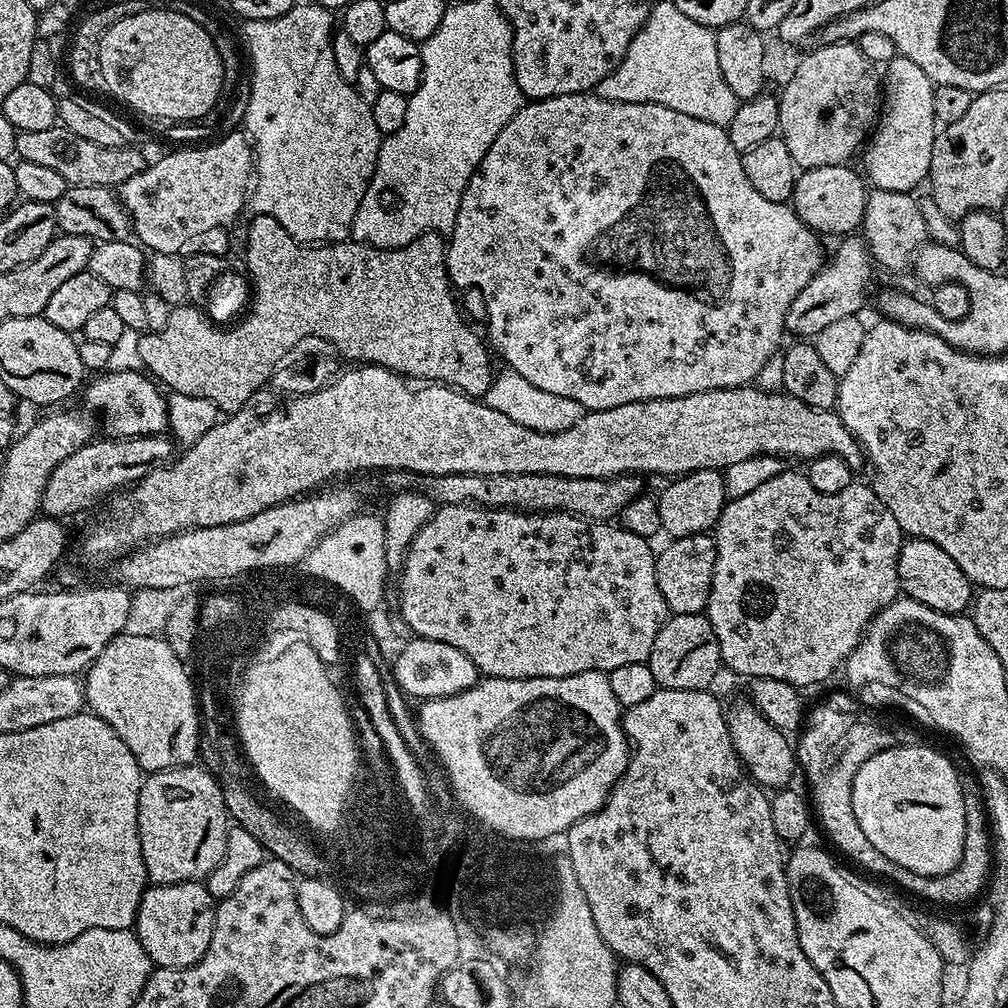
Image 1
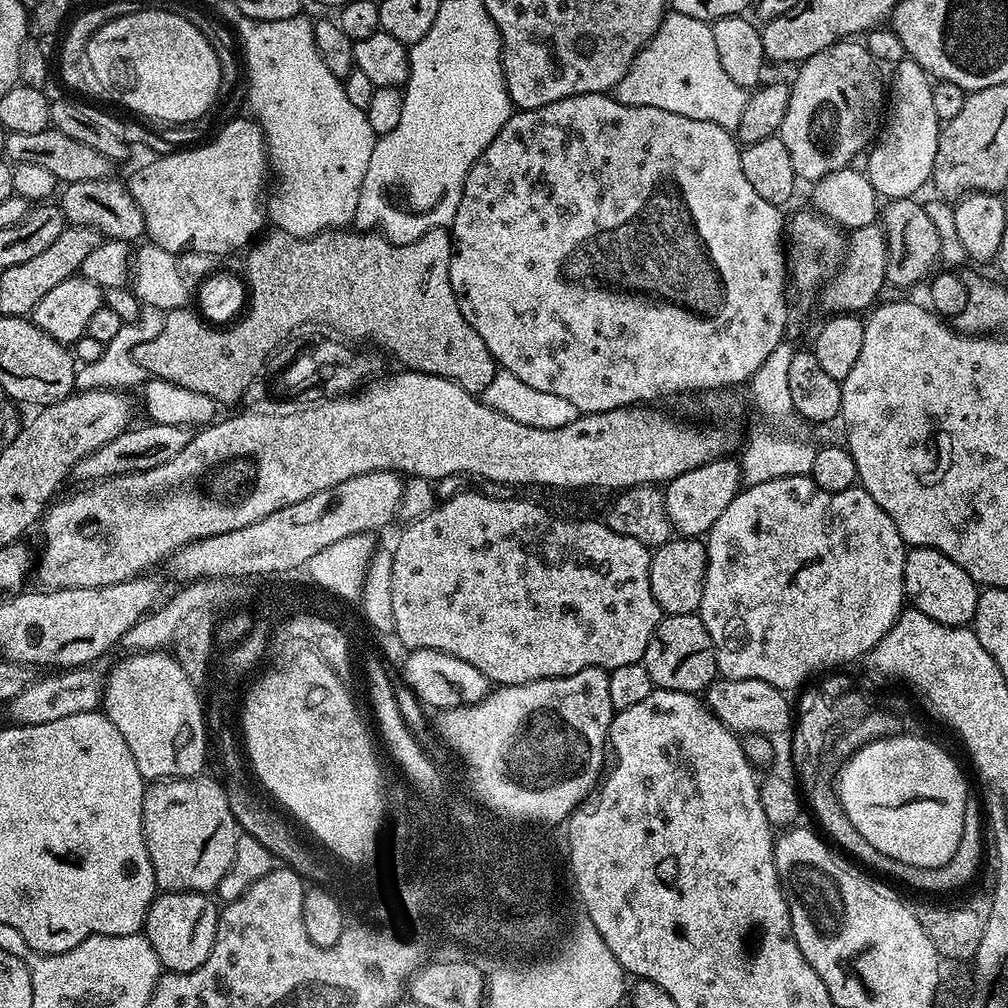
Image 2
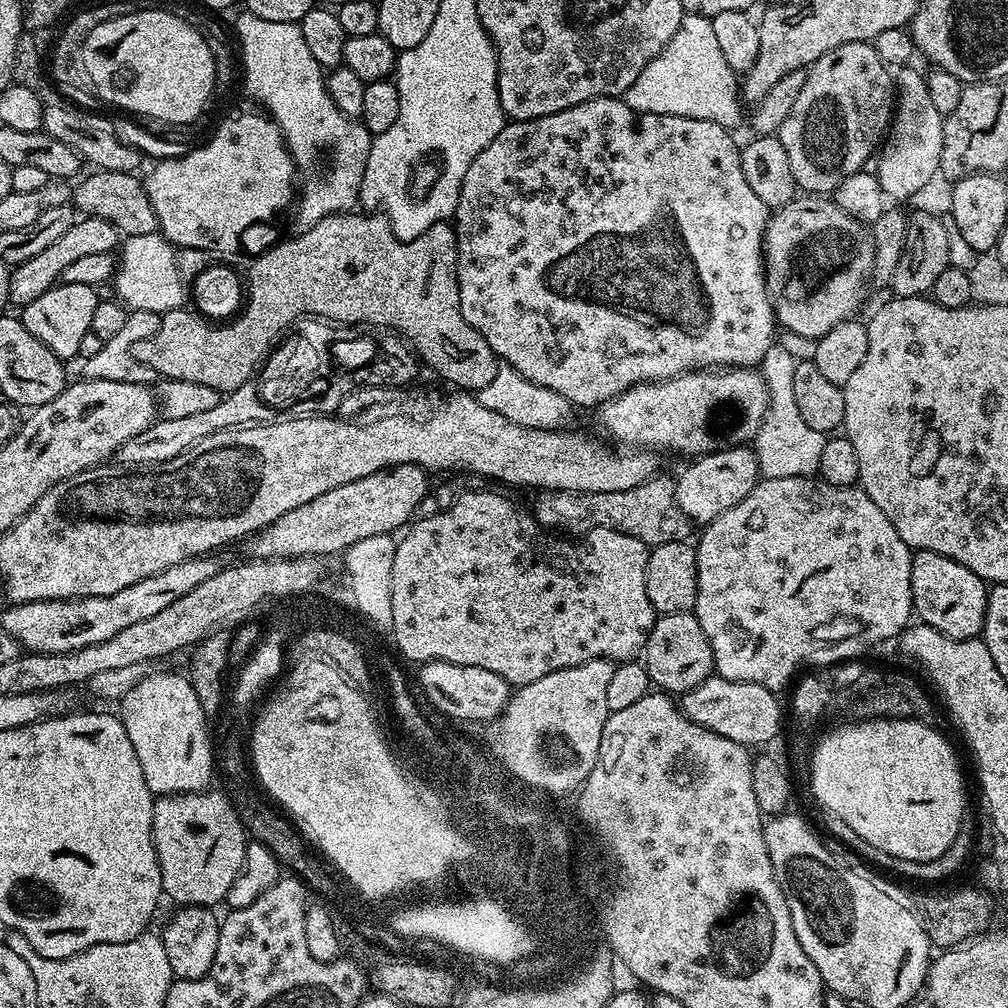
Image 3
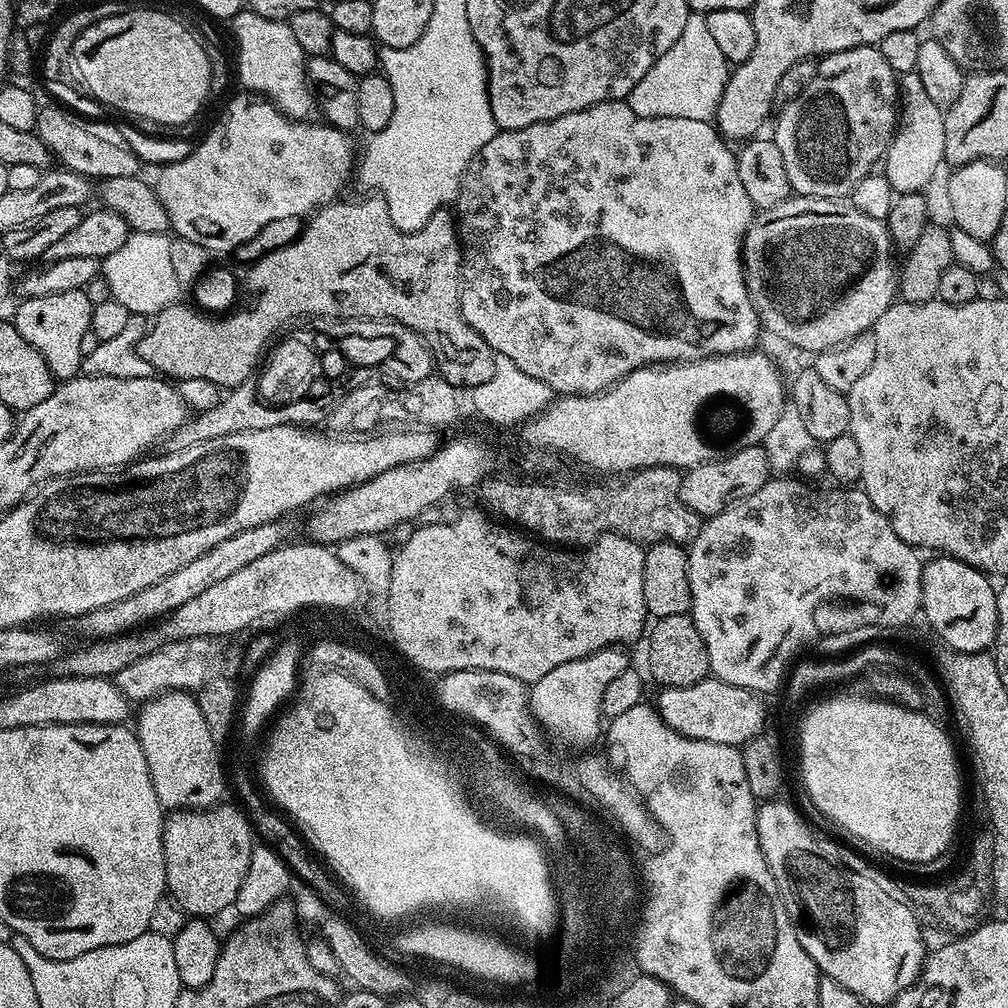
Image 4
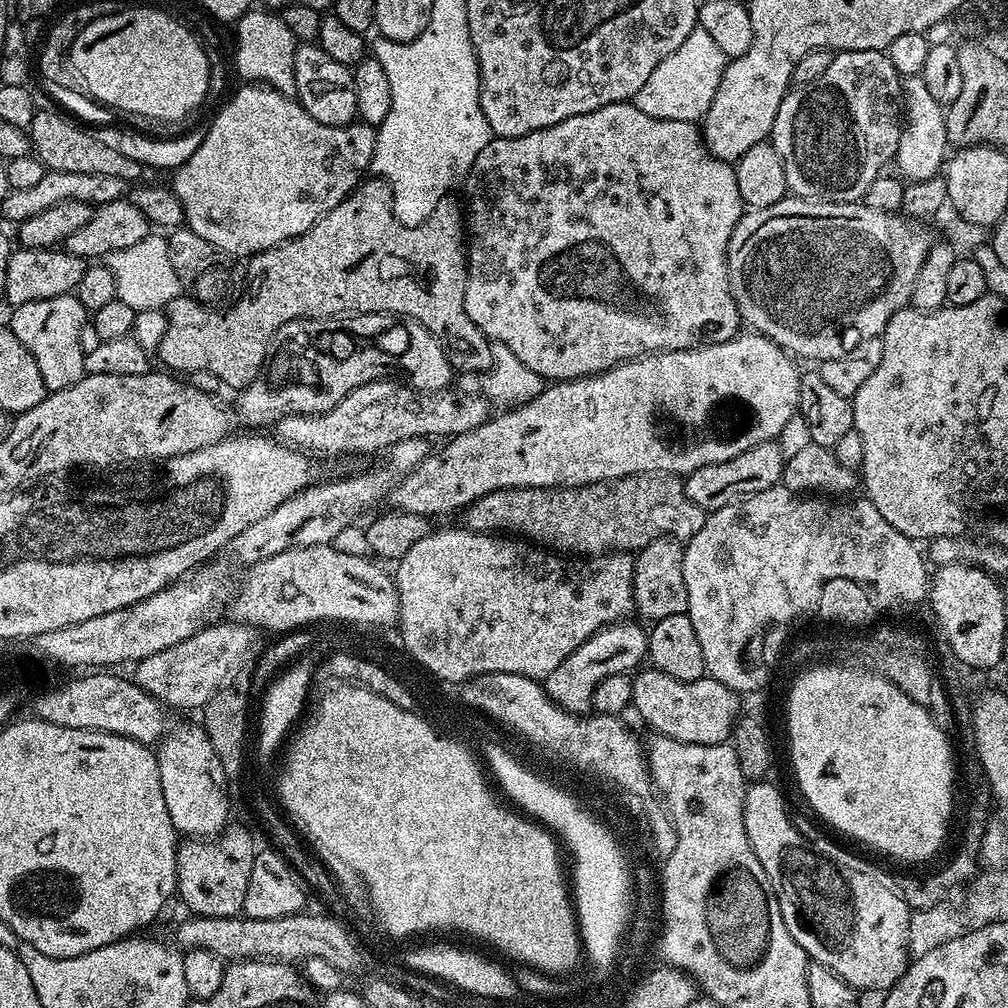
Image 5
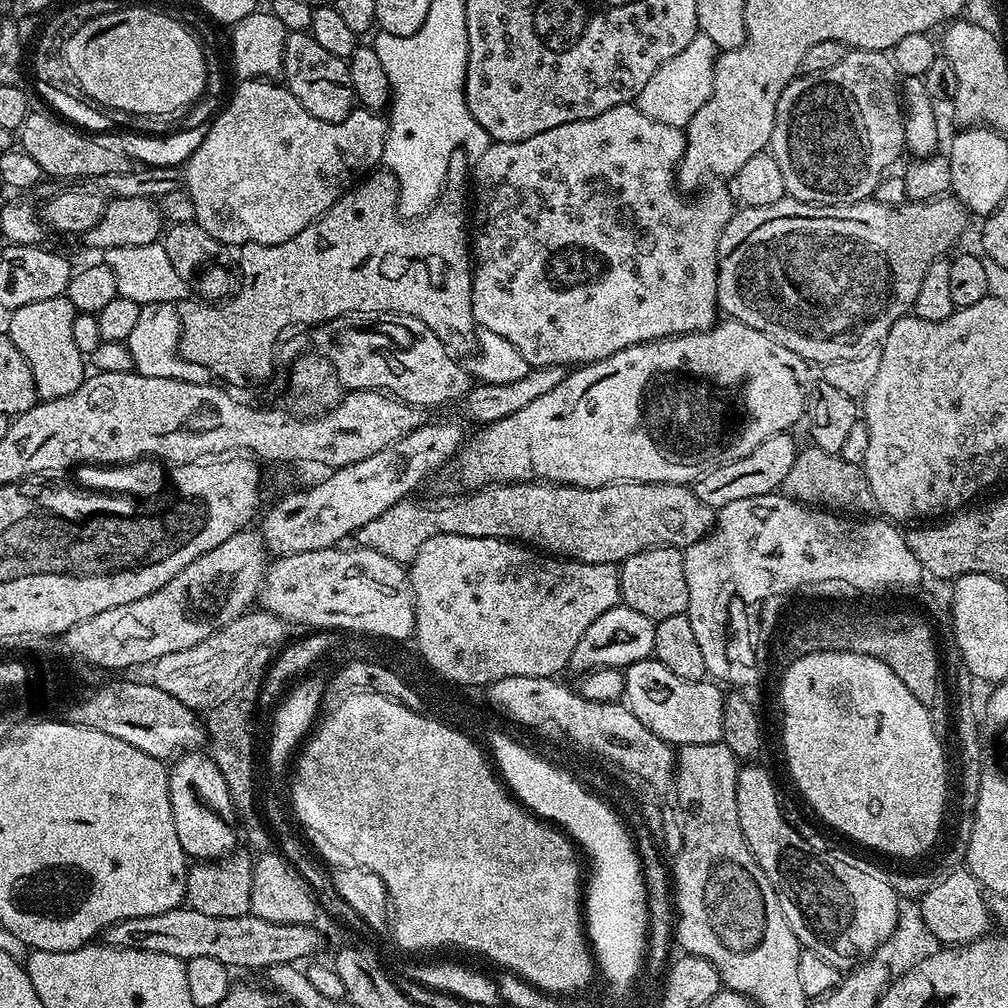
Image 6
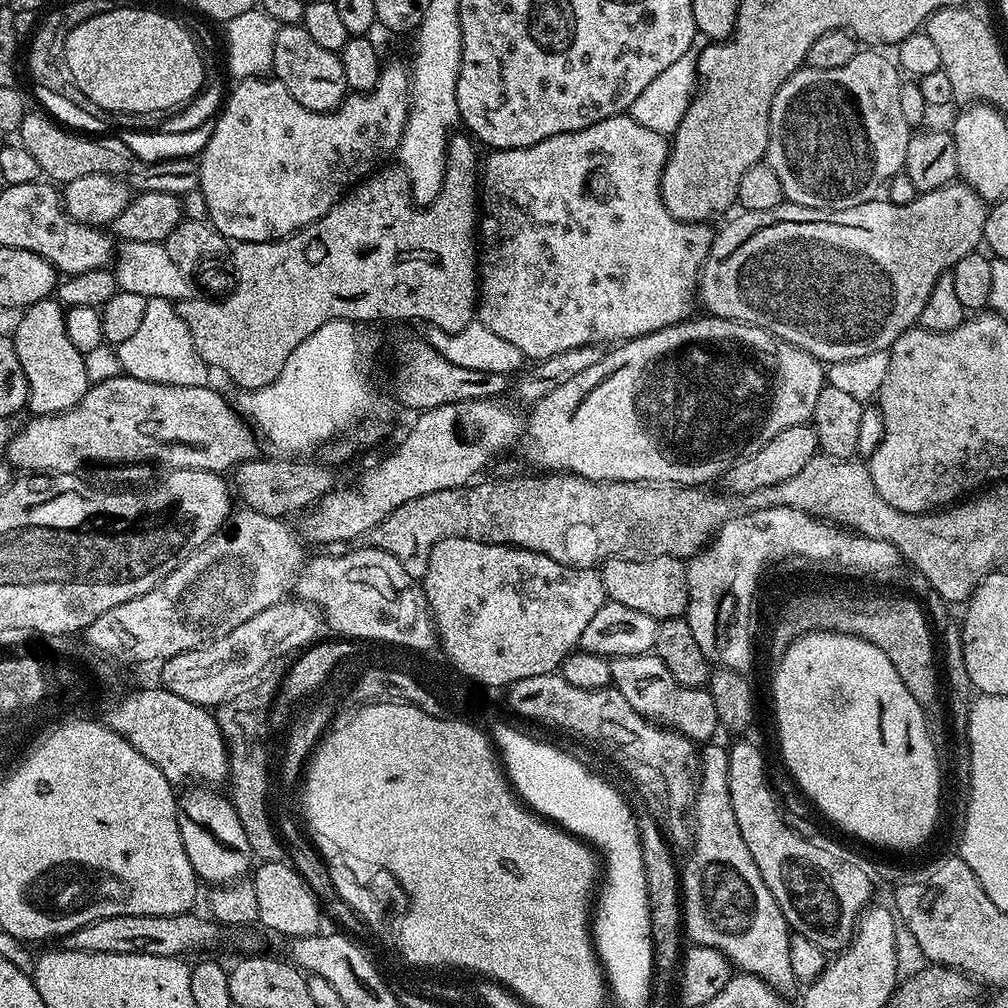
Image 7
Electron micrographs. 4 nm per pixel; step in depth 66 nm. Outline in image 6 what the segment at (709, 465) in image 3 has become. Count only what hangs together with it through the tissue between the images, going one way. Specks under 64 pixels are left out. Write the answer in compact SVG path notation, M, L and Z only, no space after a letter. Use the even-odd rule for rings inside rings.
M788 432L774 434L774 438L766 438L762 446L754 446L746 458L738 458L738 462L726 462L722 466L703 472L694 482L694 491L706 506L719 510L730 502L750 498L754 495L770 495L783 489L786 474L790 474L790 466L794 466L794 458L798 444L791 440Z

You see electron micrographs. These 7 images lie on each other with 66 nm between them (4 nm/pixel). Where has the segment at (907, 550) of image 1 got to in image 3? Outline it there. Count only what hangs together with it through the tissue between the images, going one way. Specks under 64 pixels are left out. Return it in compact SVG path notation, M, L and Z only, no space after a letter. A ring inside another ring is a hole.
M917 551L912 557L910 566L910 590L912 591L912 607L919 623L928 624L934 630L955 640L975 640L983 633L989 585L982 578L978 578L978 574L966 570L966 566L942 554Z

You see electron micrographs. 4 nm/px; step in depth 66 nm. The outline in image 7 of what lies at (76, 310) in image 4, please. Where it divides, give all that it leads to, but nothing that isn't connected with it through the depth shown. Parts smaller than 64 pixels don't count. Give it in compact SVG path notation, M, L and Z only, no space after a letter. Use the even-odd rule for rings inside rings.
M55 298L34 302L29 308L23 309L17 328L11 333L14 350L18 350L18 362L22 362L22 370L28 379L27 411L32 416L53 416L70 410L88 393L90 387L84 361L85 353L78 351L66 334L65 311L65 306Z

